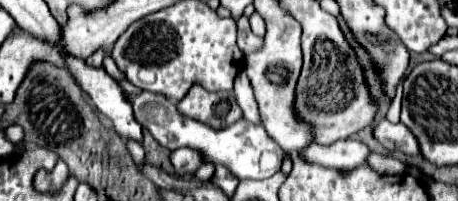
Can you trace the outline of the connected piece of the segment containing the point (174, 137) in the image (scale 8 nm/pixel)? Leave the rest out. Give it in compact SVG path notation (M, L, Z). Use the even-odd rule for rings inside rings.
M142 91L136 95L126 93L126 99L132 105L134 119L142 127L146 127L162 147L166 147L170 151L174 151L178 147L190 147L190 149L202 153L206 163L212 163L212 165L220 163L238 179L268 179L280 171L282 161L286 157L286 151L280 145L276 145L272 139L268 139L268 133L264 131L262 125L248 123L246 119L240 119L234 125L224 127L224 129L212 129L206 123L184 117L176 109L176 103L164 95Z

